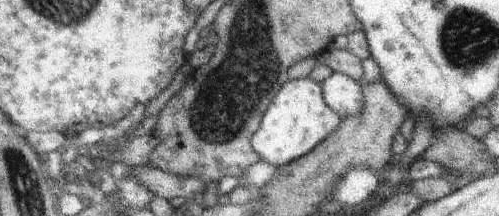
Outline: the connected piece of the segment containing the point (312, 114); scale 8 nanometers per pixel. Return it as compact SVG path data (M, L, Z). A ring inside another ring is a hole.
M308 77L285 82L265 110L262 119L257 131L251 136L251 147L258 153L260 161L277 168L309 153L337 130L342 122L341 115L333 111L324 100L321 84Z

